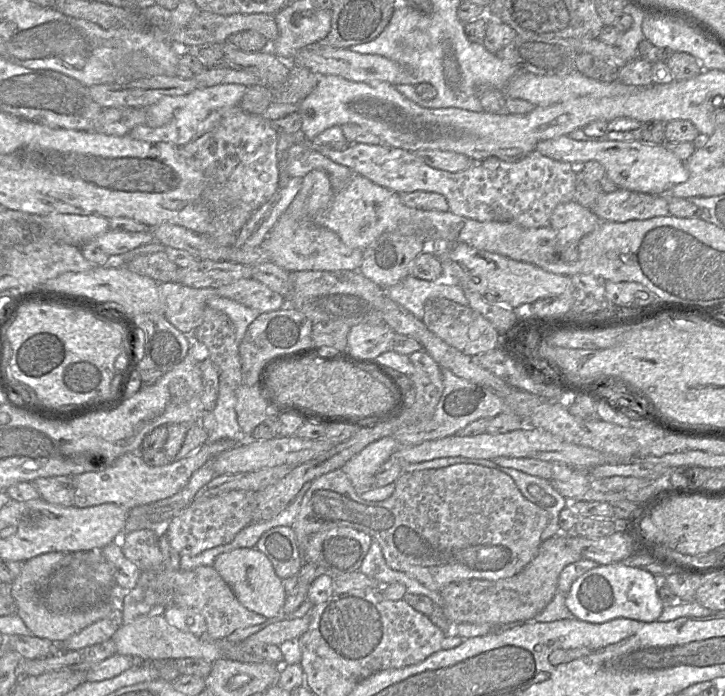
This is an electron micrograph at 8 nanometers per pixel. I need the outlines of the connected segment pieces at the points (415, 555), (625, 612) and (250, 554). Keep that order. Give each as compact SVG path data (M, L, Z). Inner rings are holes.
M460 463L403 473L396 481L392 496L379 502L362 499L343 469L333 470L312 481L292 528L302 559L309 538L319 531L340 526L363 531L379 543L390 568L439 592L456 581L496 581L519 573L537 555L542 544L541 535L548 523L548 512L527 500L508 474L490 467Z
M623 563L599 565L573 582L566 595L565 604L575 618L589 623L605 623L616 618L653 622L659 618L664 609L658 595L659 588L660 579L648 571L626 566Z
M238 548L216 557L213 565L223 580L230 586L239 602L248 610L268 620L282 615L287 597L283 580L277 576L270 560L254 548Z

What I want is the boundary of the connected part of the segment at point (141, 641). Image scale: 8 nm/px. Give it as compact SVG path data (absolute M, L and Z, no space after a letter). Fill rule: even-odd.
M161 611L142 615L129 624L122 624L111 639L115 643L117 653L135 656L141 661L201 658L213 662L217 659L226 658L214 642L200 639L192 633L183 632L169 624Z

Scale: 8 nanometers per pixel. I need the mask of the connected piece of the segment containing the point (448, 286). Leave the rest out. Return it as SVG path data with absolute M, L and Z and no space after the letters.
M409 274L399 283L385 289L385 295L420 320L423 319L426 303L433 298L446 298L468 306L463 289L455 283L446 281L444 277L426 281Z

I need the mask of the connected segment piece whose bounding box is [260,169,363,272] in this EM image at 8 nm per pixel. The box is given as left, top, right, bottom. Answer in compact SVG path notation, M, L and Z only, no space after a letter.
M314 169L303 177L300 191L260 246L268 252L272 262L289 272L360 269L363 250L346 246L335 232L315 222L336 192L324 170Z

